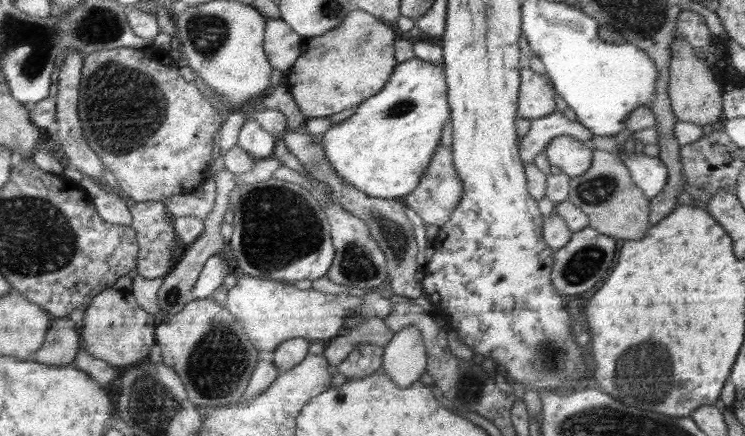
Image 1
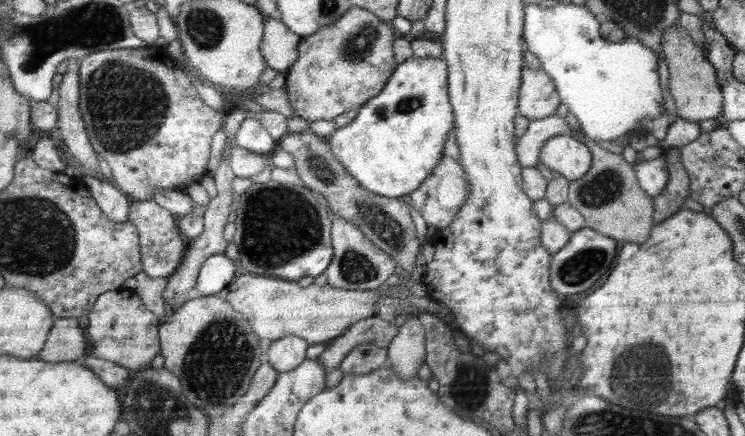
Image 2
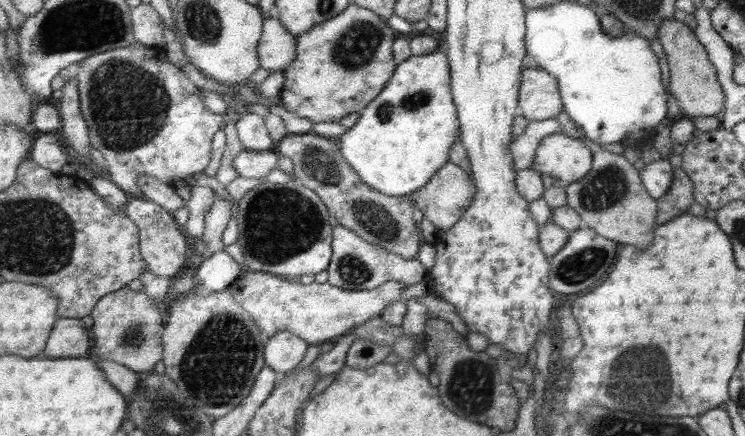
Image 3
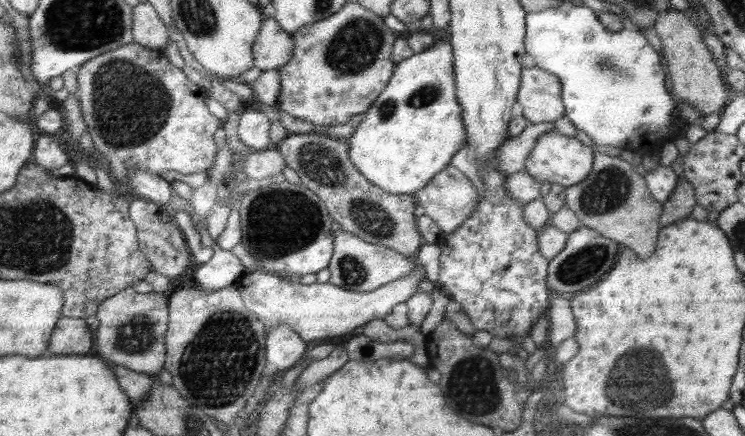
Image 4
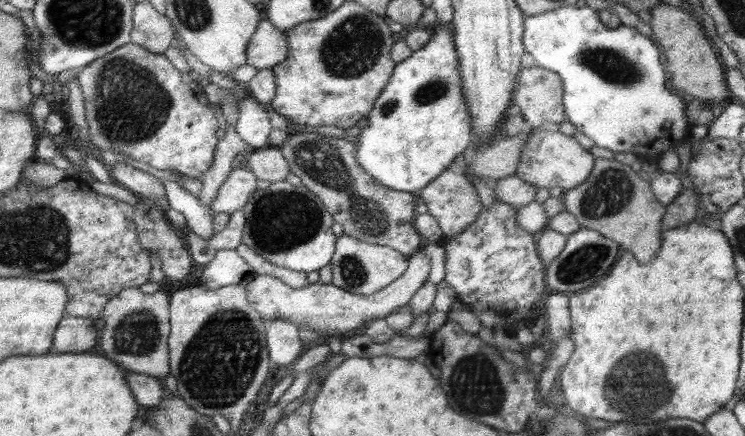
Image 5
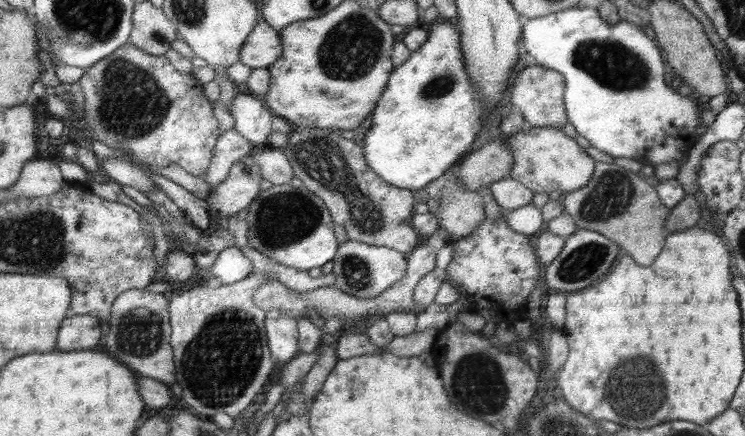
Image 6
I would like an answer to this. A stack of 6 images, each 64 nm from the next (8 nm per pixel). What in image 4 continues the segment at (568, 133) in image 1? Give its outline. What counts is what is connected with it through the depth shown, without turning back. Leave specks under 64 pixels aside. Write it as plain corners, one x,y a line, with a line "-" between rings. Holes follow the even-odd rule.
550,122
529,123
529,126
516,137
510,137
495,155
495,164
504,173
514,174
524,171
532,150
539,137
555,131
555,124

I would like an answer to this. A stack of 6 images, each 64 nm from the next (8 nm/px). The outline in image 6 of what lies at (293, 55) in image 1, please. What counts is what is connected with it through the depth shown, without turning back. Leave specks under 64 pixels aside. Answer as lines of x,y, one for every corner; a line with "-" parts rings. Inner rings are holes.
261,18
240,48
240,61
251,68
267,68
282,56
280,33

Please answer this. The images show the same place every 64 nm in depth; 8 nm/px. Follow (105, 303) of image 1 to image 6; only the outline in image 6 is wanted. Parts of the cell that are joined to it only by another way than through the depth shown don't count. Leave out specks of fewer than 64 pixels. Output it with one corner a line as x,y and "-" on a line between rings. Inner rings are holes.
128,289
112,303
108,320
110,331
104,338
104,346
110,356
124,366
136,370
143,377
154,378
166,386
176,383
174,354
170,346
171,324
169,321
169,295
145,289
-
172,360
172,362
170,362

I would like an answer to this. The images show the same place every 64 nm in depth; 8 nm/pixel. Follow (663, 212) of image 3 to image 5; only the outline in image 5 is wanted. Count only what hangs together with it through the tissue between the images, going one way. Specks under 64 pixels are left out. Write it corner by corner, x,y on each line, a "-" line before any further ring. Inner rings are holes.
682,186
681,192
670,204
665,206
666,213
663,214
662,228
665,230
681,227
686,223
694,221
699,206
697,194
690,188

